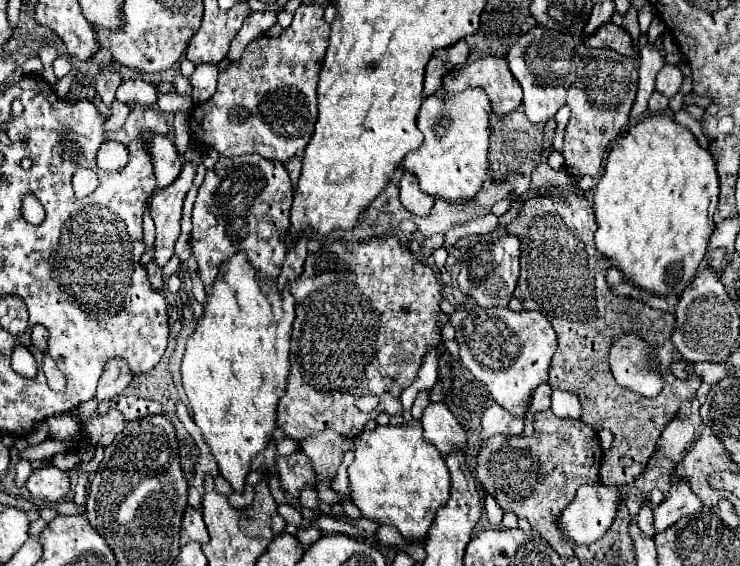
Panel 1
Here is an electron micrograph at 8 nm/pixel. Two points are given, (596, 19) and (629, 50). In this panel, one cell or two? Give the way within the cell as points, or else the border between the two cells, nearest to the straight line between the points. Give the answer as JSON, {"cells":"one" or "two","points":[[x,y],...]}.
{"cells":"two","points":[[582,42],[587,37],[589,37],[589,35],[596,33],[597,29],[600,29],[603,25],[609,24],[610,22]]}

